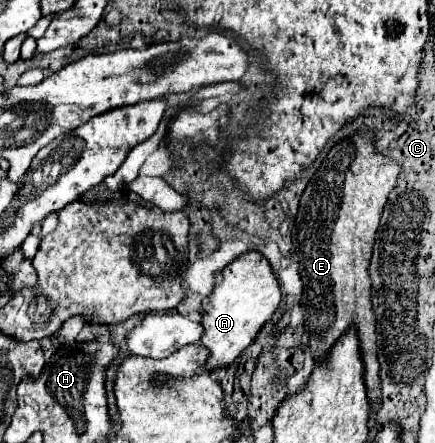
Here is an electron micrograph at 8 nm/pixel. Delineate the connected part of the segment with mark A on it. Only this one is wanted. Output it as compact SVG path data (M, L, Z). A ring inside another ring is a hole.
M247 251L221 271L221 281L215 283L207 299L209 305L203 309L201 317L201 345L209 351L205 369L213 371L231 365L243 353L243 349L247 349L255 341L263 323L269 321L277 311L281 291L269 261L259 251Z

